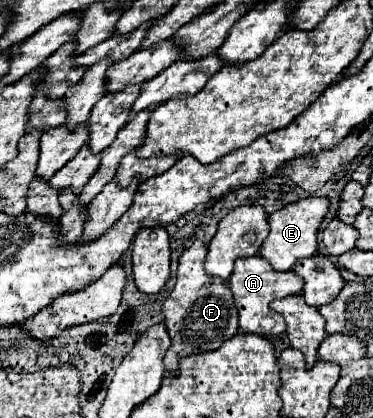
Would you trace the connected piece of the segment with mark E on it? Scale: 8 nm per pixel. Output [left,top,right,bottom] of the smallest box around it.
[260,198,330,270]

